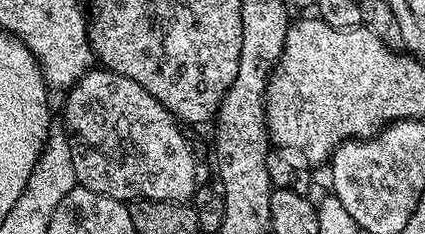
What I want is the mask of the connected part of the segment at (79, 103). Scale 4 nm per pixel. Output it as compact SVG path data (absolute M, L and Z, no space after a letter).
M92 68L89 72L81 77L67 91L66 104L64 106L64 131L69 142L69 152L72 154L72 166L76 173L78 184L93 193L104 194L105 197L116 198L123 202L136 202L140 199L153 200L155 202L175 202L185 203L189 201L198 187L196 181L196 162L190 150L190 146L182 134L183 129L169 111L156 98L152 98L150 94L138 82L132 81L130 78L124 78L115 72L108 71L103 68Z

